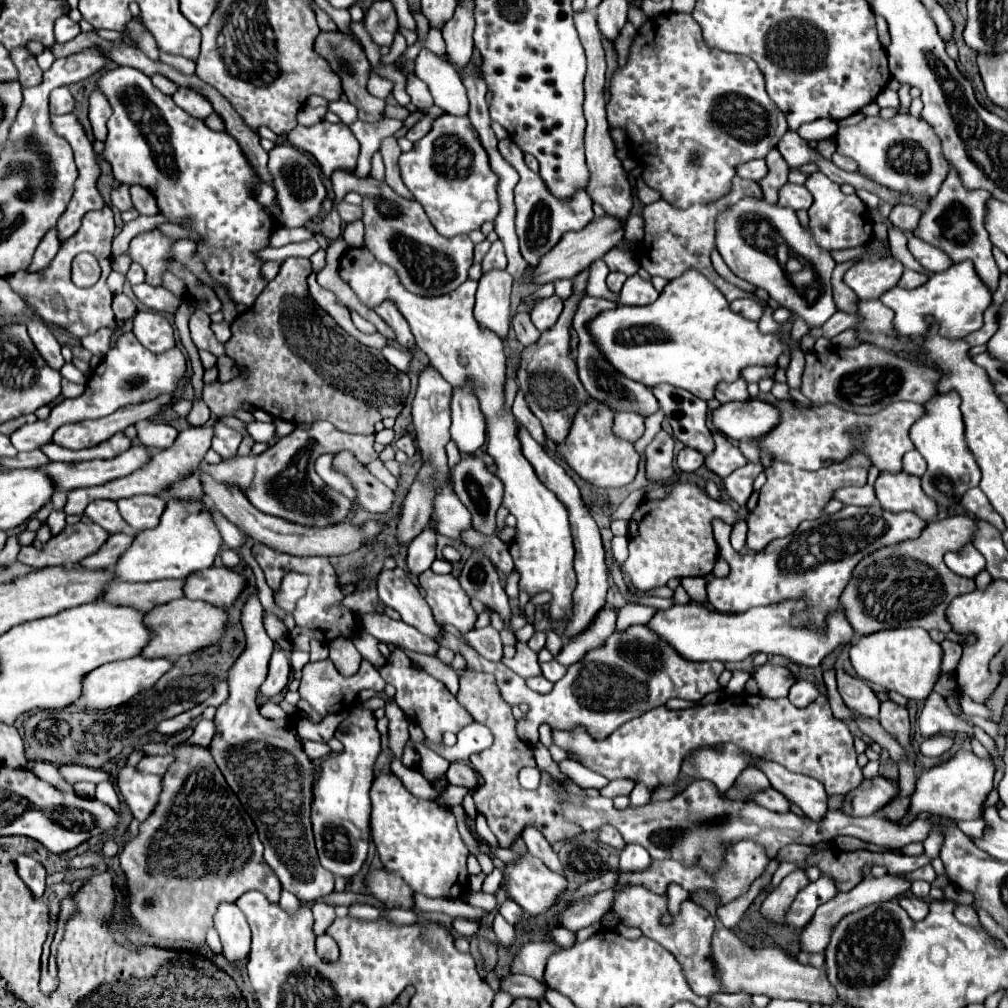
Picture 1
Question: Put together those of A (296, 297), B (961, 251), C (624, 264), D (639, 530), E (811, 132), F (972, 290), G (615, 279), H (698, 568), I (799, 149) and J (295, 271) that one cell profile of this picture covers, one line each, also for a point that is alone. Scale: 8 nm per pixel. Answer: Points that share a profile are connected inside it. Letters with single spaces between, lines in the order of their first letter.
A J
B
C
D H
E
F
G
I

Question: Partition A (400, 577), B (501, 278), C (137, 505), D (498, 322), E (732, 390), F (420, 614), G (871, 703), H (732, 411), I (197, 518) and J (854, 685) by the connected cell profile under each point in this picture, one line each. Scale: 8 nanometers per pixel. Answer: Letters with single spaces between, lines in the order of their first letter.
A F
B D
C
E
G J
H
I

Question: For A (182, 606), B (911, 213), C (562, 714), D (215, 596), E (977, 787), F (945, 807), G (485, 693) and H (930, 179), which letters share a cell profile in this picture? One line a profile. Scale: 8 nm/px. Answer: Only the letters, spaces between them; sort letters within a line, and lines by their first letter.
A
B
C
D
E F
G
H

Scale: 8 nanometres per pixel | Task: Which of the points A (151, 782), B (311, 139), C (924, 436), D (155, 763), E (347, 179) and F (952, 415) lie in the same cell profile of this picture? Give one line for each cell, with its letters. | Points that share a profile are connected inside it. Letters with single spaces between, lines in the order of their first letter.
A
B
C F
D
E

